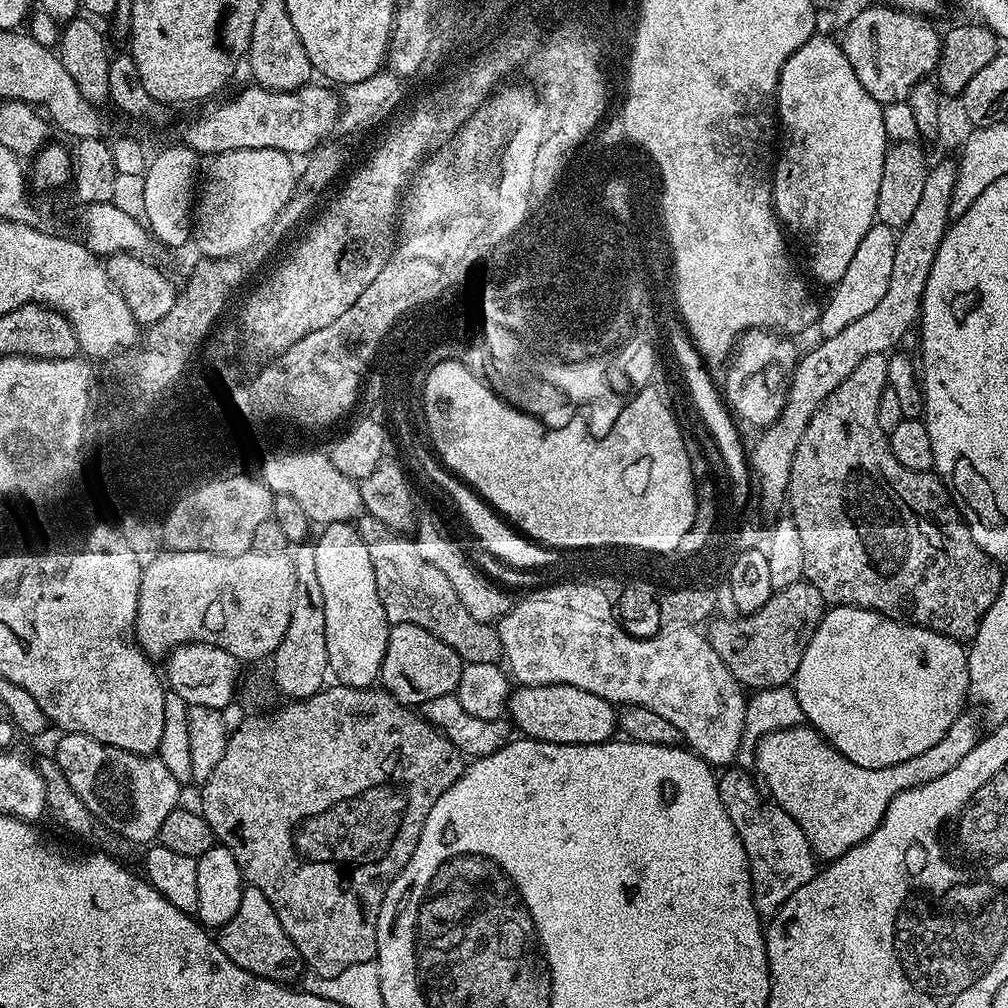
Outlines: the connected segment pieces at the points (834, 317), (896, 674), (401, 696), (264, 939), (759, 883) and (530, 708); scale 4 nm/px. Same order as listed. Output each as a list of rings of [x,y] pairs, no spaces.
[[[879,222],[872,224],[870,230],[862,238],[853,261],[843,278],[833,287],[833,292],[828,304],[824,304],[817,319],[816,330],[822,338],[833,337],[844,330],[850,322],[862,318],[868,311],[874,310],[886,294],[887,285],[890,283],[891,268],[894,266],[896,232],[885,224]]]
[[[841,604],[829,607],[820,620],[820,625],[814,630],[814,634],[806,646],[806,654],[802,654],[802,662],[798,662],[798,670],[794,677],[794,691],[802,706],[805,721],[815,728],[833,748],[838,749],[846,758],[850,758],[850,762],[867,768],[898,766],[900,762],[918,758],[918,754],[926,754],[926,750],[930,750],[930,746],[942,742],[942,738],[946,738],[950,726],[954,726],[954,722],[960,717],[961,712],[965,711],[964,696],[966,700],[969,695],[968,654],[961,641],[946,638],[934,630],[926,630],[913,624],[903,624],[897,620],[891,620],[874,610],[851,608]]]
[[[413,624],[391,625],[388,634],[388,645],[382,662],[379,683],[383,691],[394,699],[409,706],[422,706],[430,698],[451,696],[458,686],[458,678],[462,678],[465,663],[460,655],[446,642],[434,638],[422,626]]]
[[[245,886],[242,890],[242,902],[238,902],[234,918],[218,930],[218,943],[222,954],[226,954],[230,962],[242,966],[242,970],[250,970],[253,976],[292,982],[296,975],[296,979],[301,975],[302,961],[294,942],[290,942],[290,934],[282,930],[282,922],[278,914],[274,914],[274,906],[266,902],[266,894],[257,888]]]
[[[727,767],[723,771],[725,773],[719,775],[719,797],[746,850],[755,910],[762,918],[771,918],[793,896],[795,890],[812,880],[818,868],[816,855],[792,816],[774,802],[766,798],[764,801],[763,791],[753,773],[736,767]]]
[[[578,686],[517,687],[509,695],[506,712],[517,733],[551,744],[605,744],[618,732],[617,705],[606,698],[598,698],[598,694],[590,694],[590,690],[578,690]]]

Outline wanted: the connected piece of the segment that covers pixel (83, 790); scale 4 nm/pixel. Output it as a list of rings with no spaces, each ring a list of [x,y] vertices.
[[[70,732],[59,737],[54,757],[74,794],[82,800],[102,825],[109,824],[120,836],[136,844],[155,841],[166,814],[181,803],[181,781],[176,780],[159,756],[139,756],[130,750],[118,750],[109,744]]]

